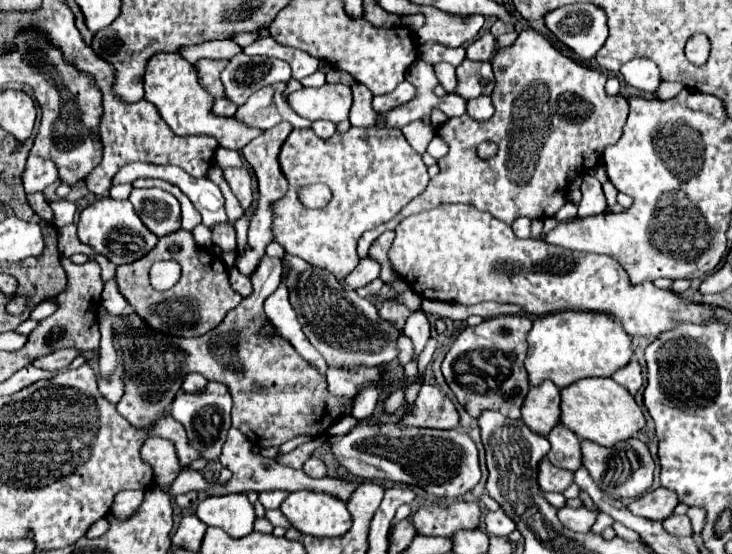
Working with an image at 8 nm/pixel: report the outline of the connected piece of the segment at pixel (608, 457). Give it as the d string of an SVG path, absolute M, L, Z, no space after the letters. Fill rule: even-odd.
M638 438L618 442L612 448L604 448L596 442L582 440L582 460L584 460L584 466L590 472L592 480L600 486L600 490L604 490L604 494L608 494L612 498L640 498L652 486L654 460L650 456L648 446L644 442L640 442Z

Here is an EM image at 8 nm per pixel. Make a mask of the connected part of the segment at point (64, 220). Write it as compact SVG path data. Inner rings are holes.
M62 198L62 200L52 200L50 206L52 206L52 210L54 210L54 226L62 228L62 226L74 222L76 206L74 206L70 200L66 200L66 198Z

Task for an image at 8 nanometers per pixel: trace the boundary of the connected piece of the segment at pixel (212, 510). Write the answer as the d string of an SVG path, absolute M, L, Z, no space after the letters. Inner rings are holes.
M226 494L210 496L198 504L196 516L206 526L222 528L232 538L244 538L252 532L256 520L254 508L248 502L246 494Z

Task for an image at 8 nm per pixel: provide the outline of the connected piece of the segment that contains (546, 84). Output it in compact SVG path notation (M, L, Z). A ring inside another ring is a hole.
M526 29L518 34L518 40L500 50L492 58L492 68L496 76L496 86L492 92L492 104L496 108L494 116L486 122L476 122L470 116L458 116L448 118L446 124L438 128L438 134L448 142L450 152L438 160L440 174L436 174L428 188L416 196L412 202L408 202L390 222L372 228L362 234L358 240L358 258L368 256L370 244L386 230L394 230L396 224L400 224L406 216L416 214L420 210L430 210L442 204L472 204L482 212L488 212L496 216L498 220L512 224L516 218L542 218L542 216L554 216L564 204L566 204L566 188L568 188L568 172L576 170L578 174L586 172L600 164L602 154L608 146L616 144L622 134L622 126L628 116L628 102L622 94L608 96L604 90L606 74L598 70L590 70L572 58L560 54L548 38L544 38L540 32L534 29ZM480 142L496 142L498 154L490 160L480 160L476 156L476 148Z

